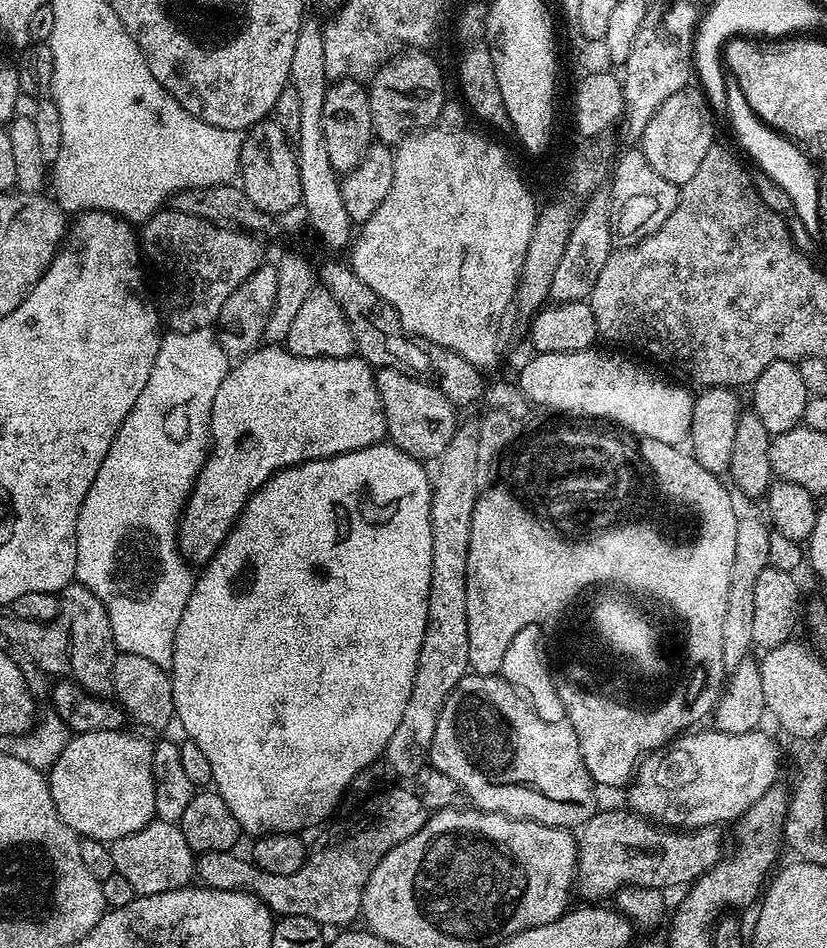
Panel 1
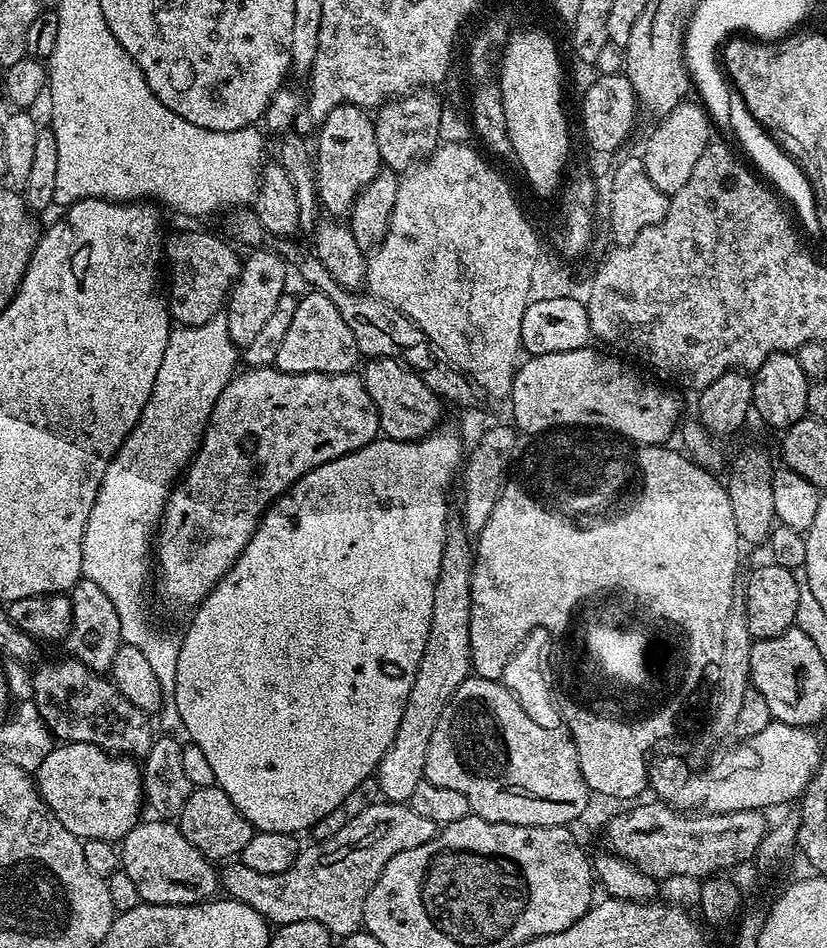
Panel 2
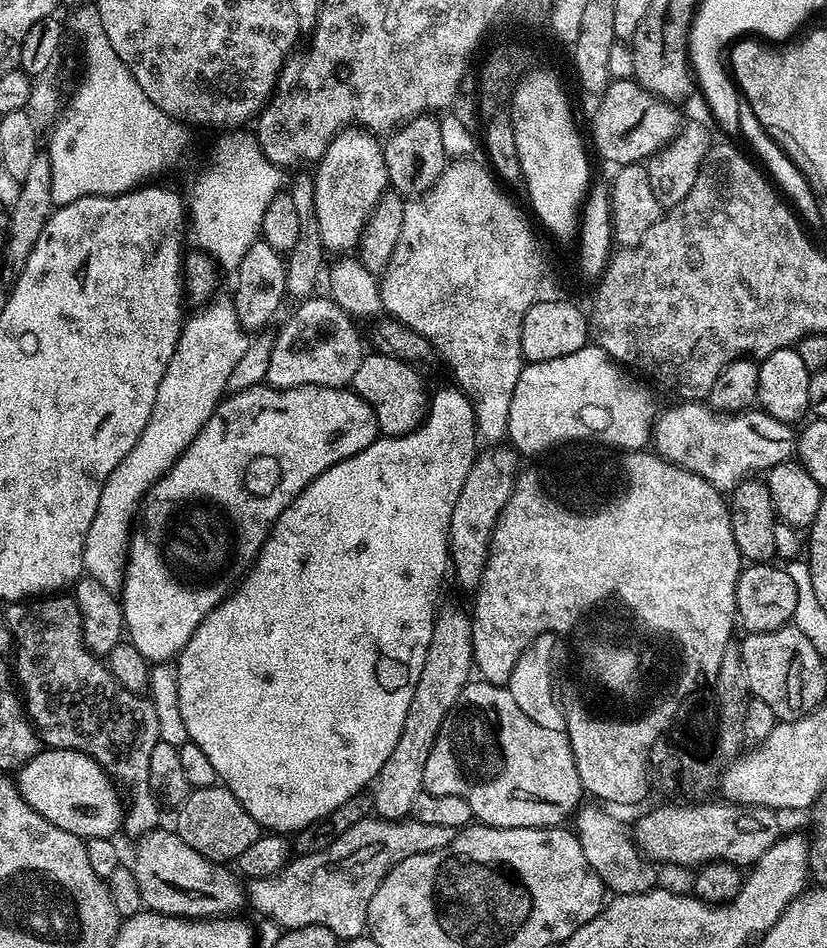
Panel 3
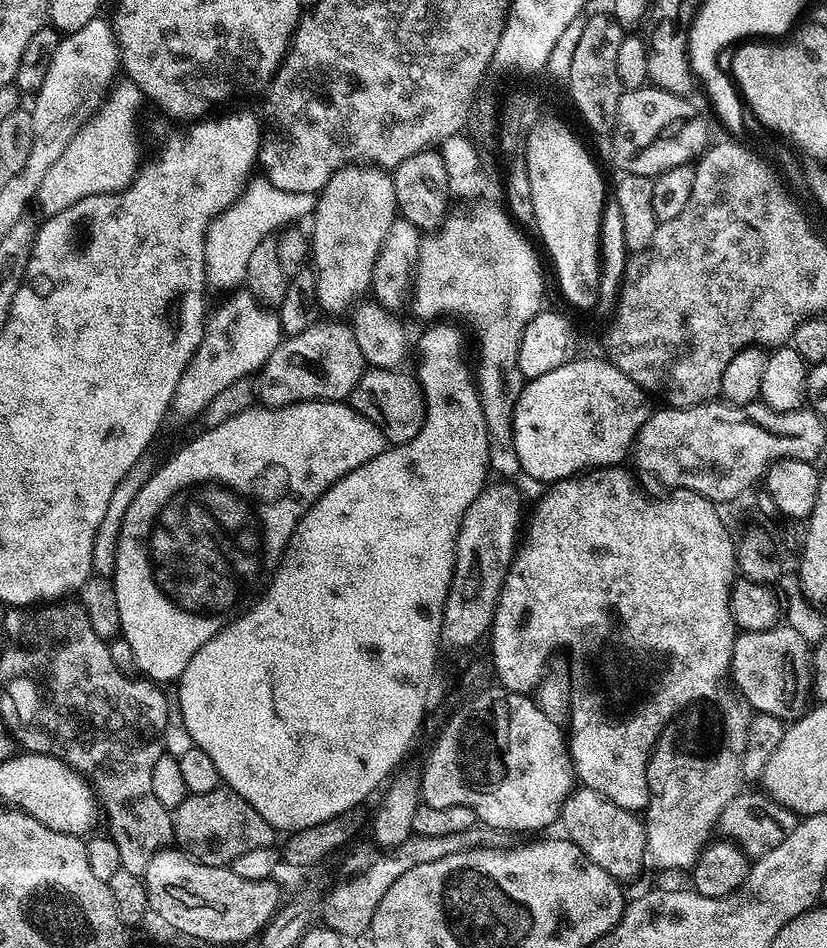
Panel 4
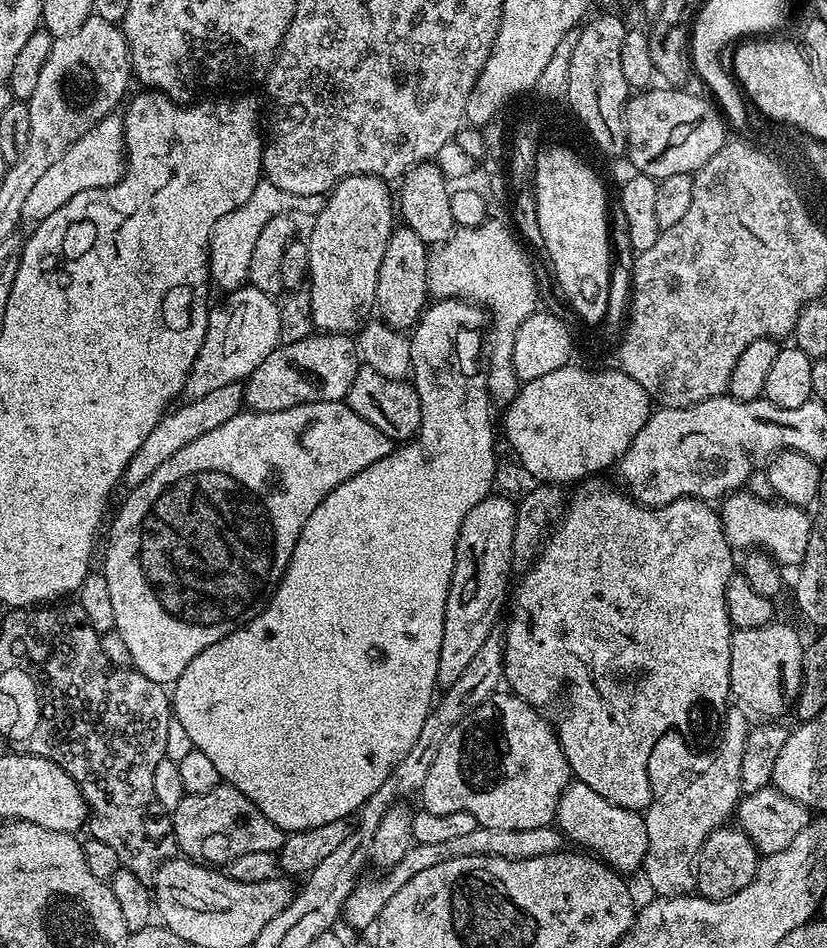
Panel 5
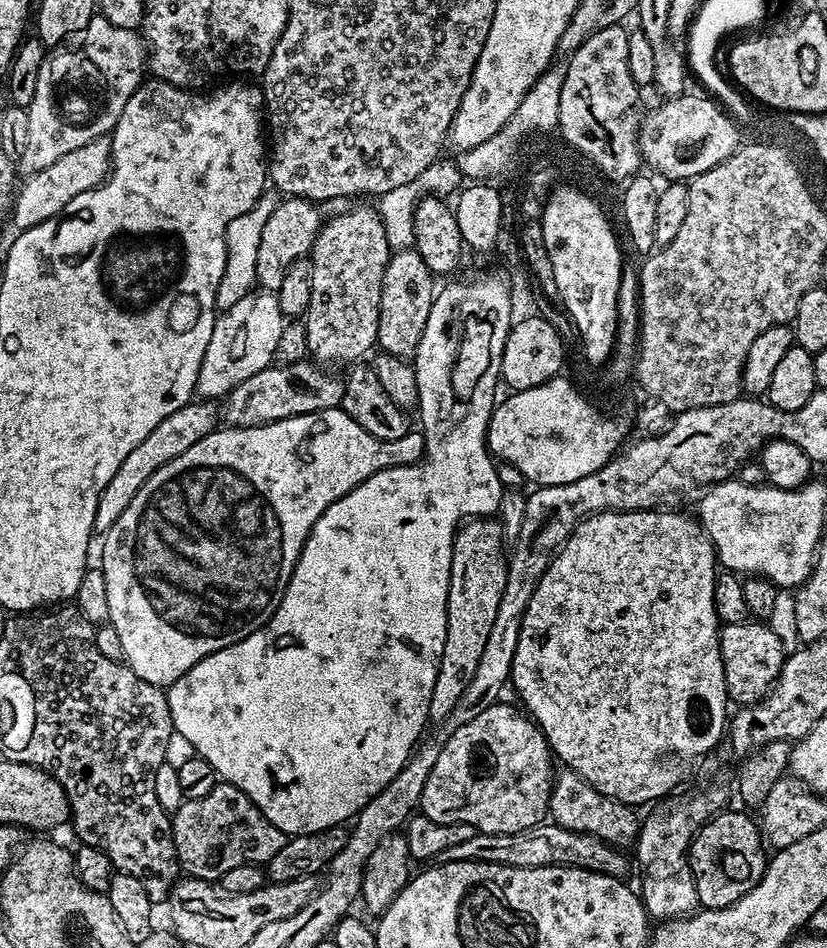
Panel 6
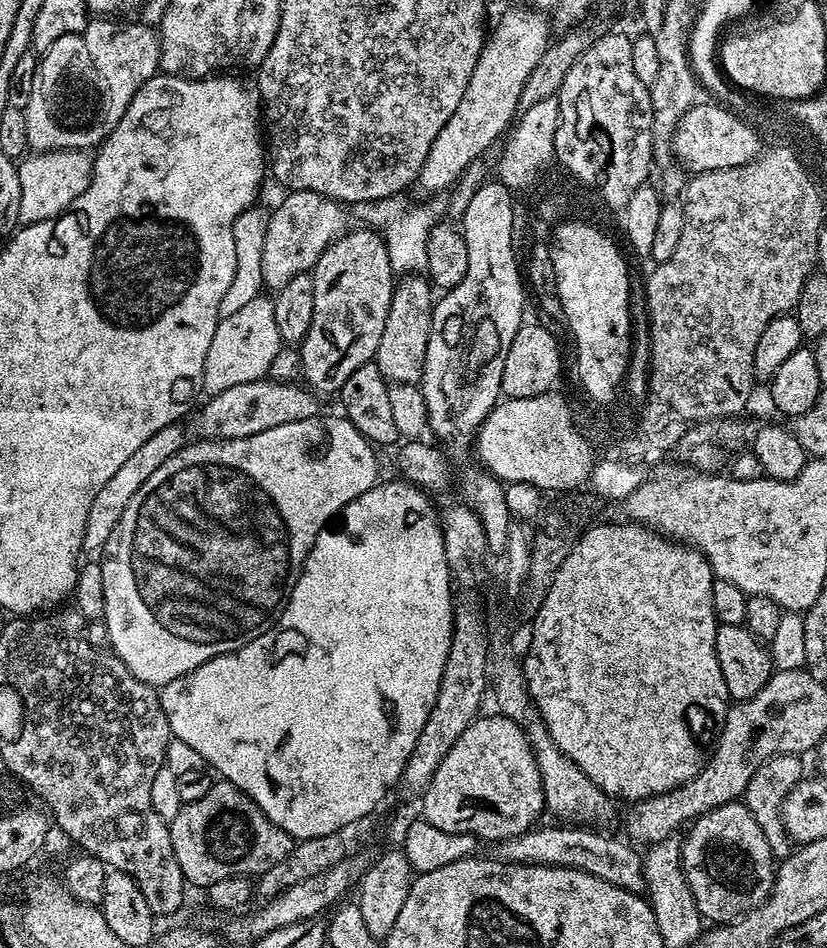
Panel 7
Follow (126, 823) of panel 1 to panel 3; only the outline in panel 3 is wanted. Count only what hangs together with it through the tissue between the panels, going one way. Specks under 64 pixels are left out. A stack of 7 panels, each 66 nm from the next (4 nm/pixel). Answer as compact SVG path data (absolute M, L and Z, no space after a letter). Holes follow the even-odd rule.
M45 747L21 766L15 773L14 783L25 802L38 810L46 822L54 822L58 830L66 830L84 840L112 838L116 831L121 831L122 804L120 808L112 793L108 773L89 756L65 748Z

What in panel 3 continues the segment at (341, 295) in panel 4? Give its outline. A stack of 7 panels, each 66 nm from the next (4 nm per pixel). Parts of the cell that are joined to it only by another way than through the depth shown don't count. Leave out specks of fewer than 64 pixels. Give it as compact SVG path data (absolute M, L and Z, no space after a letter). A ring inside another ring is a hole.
M359 127L345 128L330 142L326 154L315 165L314 210L321 240L329 253L348 254L357 247L368 219L389 191L384 144L373 133Z

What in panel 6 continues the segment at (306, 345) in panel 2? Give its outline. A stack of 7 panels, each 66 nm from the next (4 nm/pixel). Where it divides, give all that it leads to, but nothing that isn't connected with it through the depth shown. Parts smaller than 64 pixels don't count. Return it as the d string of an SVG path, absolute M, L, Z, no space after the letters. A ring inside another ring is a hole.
M307 359L292 365L276 364L269 366L254 378L246 378L234 390L229 392L222 408L222 420L225 425L234 428L262 426L278 422L282 418L294 418L298 414L310 414L318 410L330 410L340 407L344 393L344 381L338 375L327 376L325 369Z

